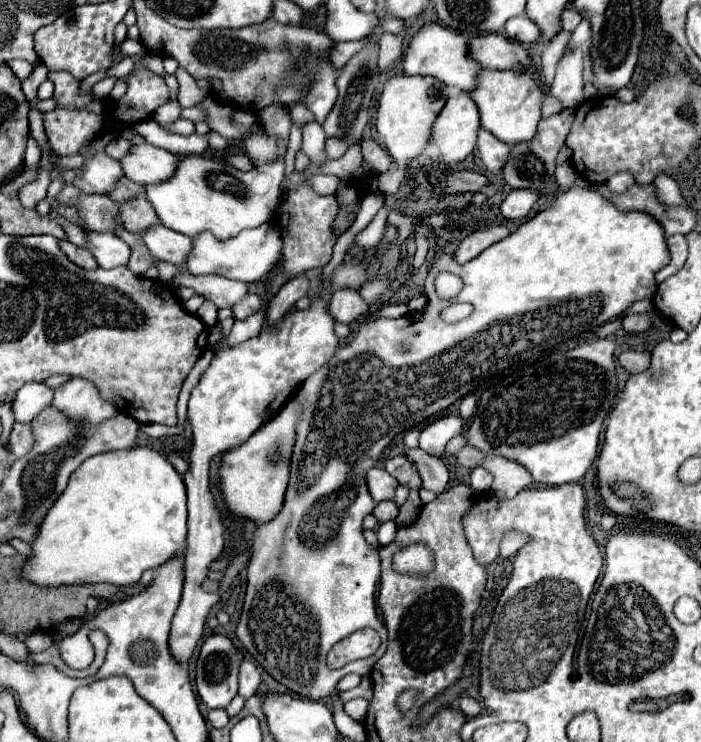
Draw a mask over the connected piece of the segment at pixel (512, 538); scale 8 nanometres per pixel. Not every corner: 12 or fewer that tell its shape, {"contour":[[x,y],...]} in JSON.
{"contour":[[505,531],[501,557],[515,555],[531,541],[521,531]]}

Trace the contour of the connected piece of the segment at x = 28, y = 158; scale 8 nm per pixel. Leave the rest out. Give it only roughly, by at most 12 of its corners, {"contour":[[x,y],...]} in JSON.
{"contour":[[29,135],[25,167],[35,169],[41,159],[39,143]]}

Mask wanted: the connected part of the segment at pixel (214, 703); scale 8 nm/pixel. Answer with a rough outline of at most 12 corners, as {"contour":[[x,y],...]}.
{"contour":[[221,633],[205,639],[197,691],[207,709],[237,695],[243,653]]}

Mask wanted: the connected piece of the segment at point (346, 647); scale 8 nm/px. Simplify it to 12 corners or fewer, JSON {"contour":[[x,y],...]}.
{"contour":[[359,629],[327,655],[327,667],[349,661],[377,651],[379,633]]}

